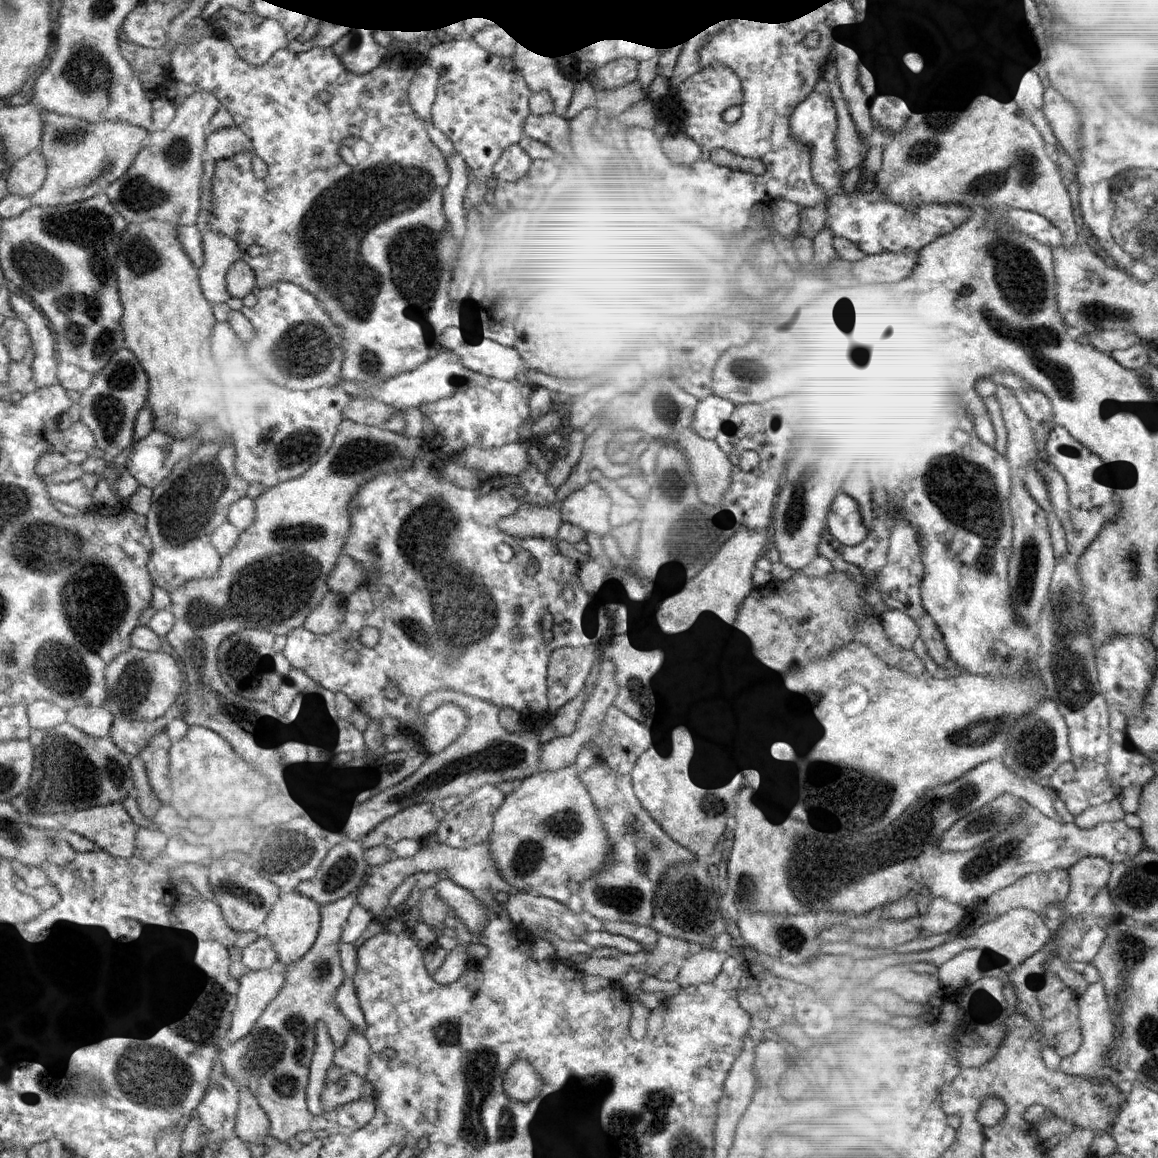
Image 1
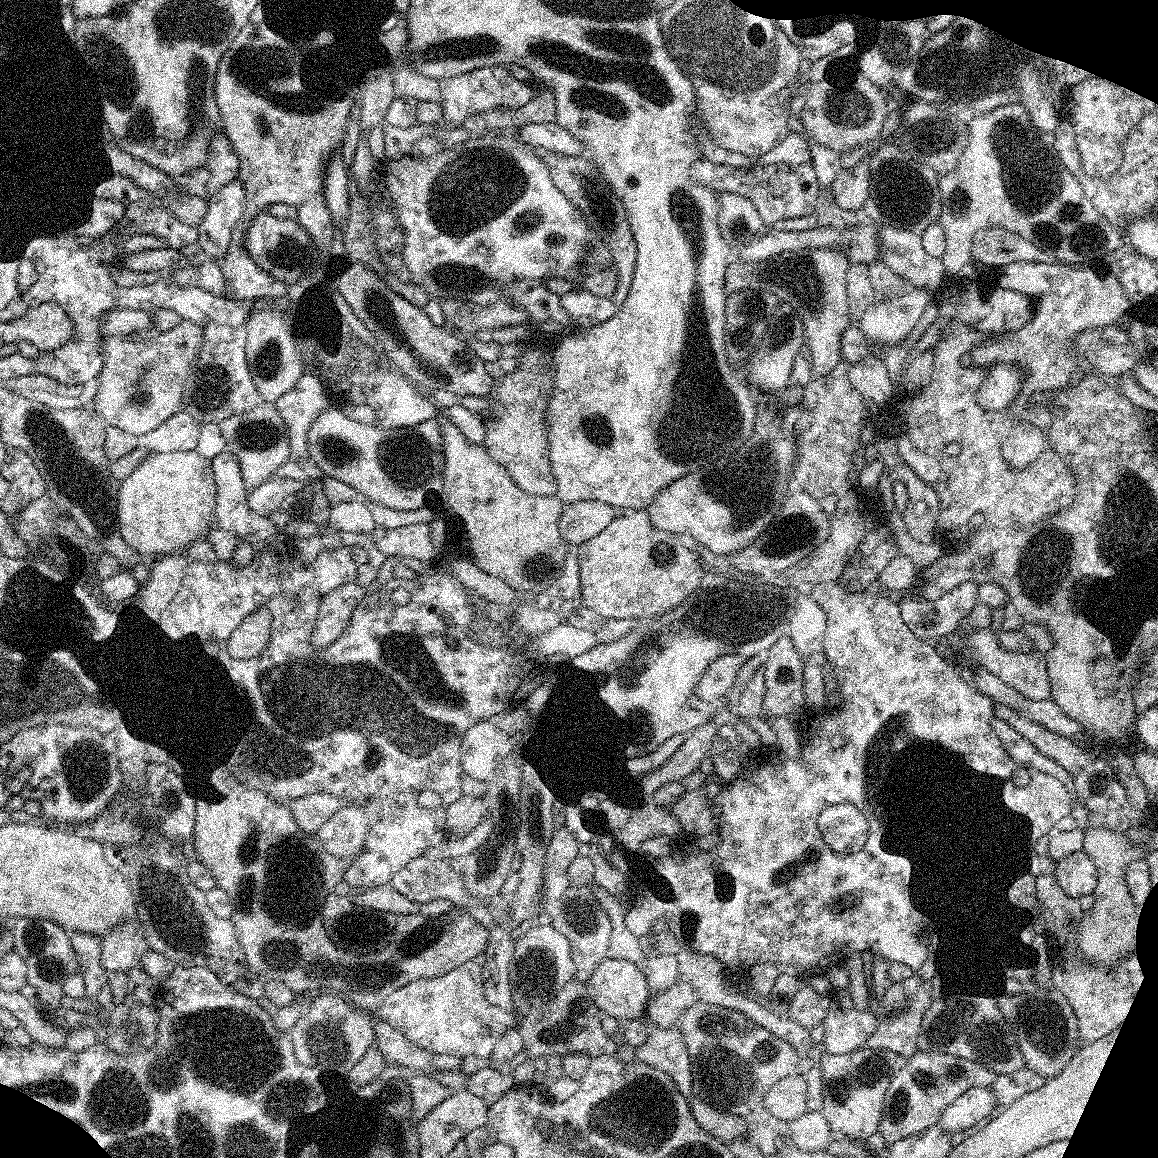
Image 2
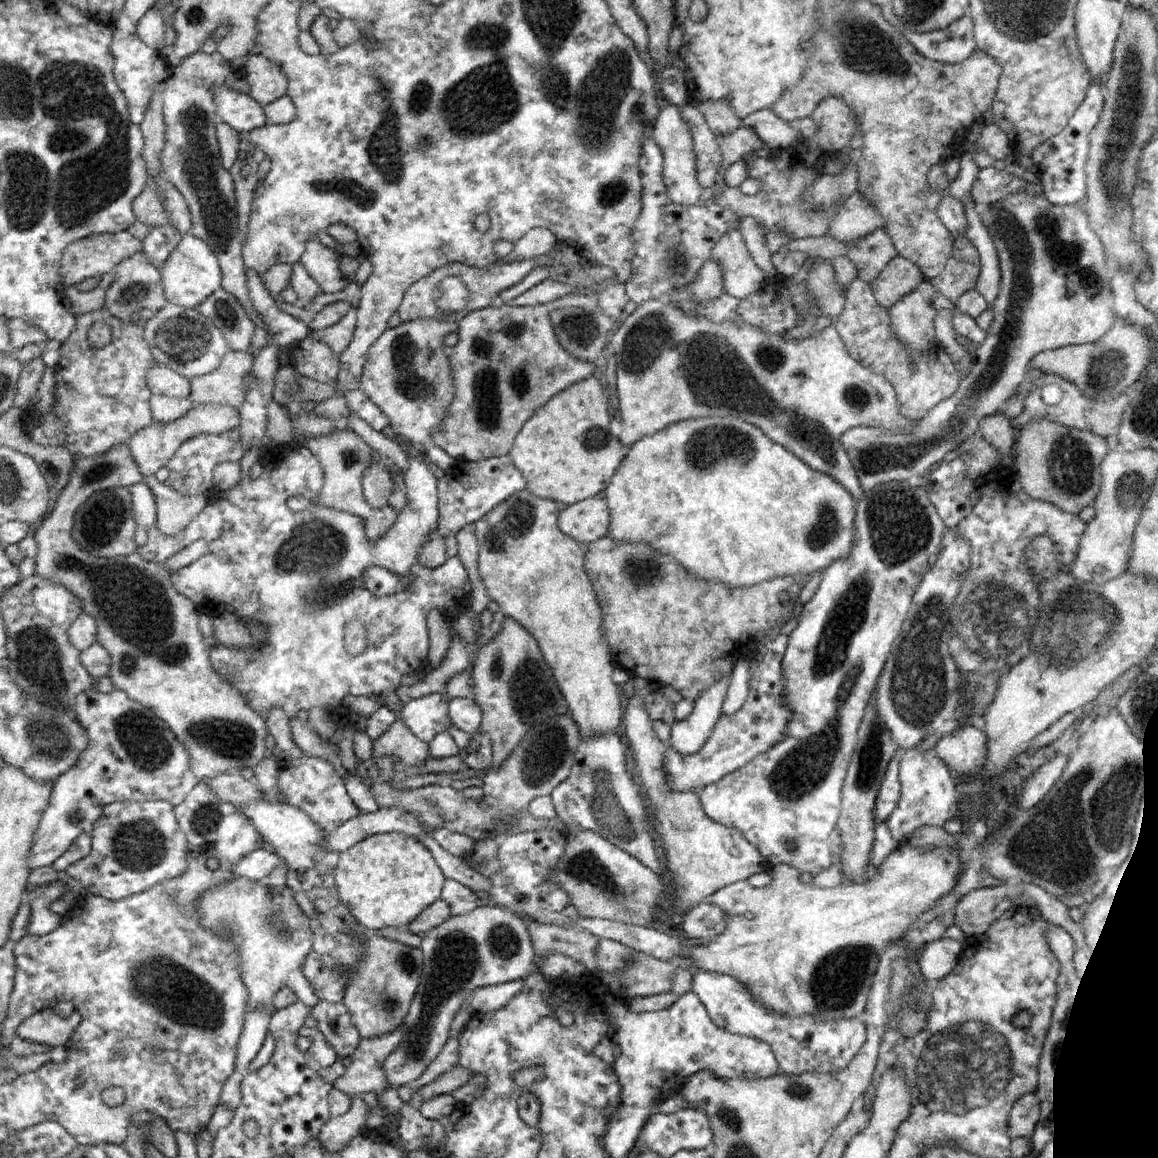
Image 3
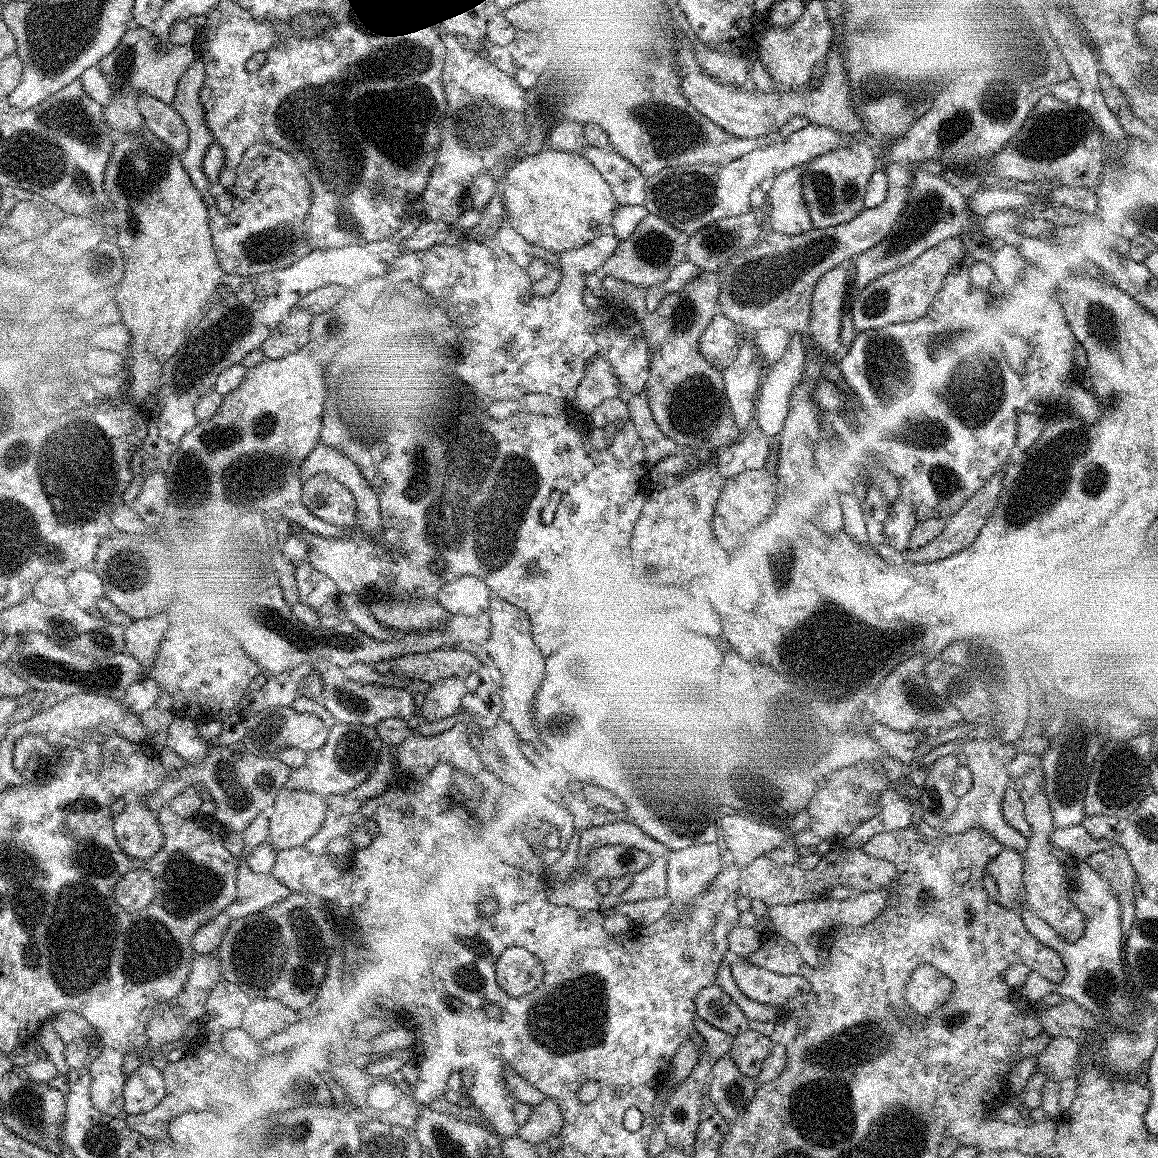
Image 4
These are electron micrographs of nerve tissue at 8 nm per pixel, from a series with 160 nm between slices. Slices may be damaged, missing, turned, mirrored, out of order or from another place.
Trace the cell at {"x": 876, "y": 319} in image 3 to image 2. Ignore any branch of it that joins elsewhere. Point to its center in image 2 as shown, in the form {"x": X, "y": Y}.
{"x": 861, "y": 294}

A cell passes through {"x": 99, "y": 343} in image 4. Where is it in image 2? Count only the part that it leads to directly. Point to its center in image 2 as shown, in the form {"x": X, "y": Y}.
{"x": 124, "y": 948}

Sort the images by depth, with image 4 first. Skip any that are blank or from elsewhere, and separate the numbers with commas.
4, 2, 1, 3

